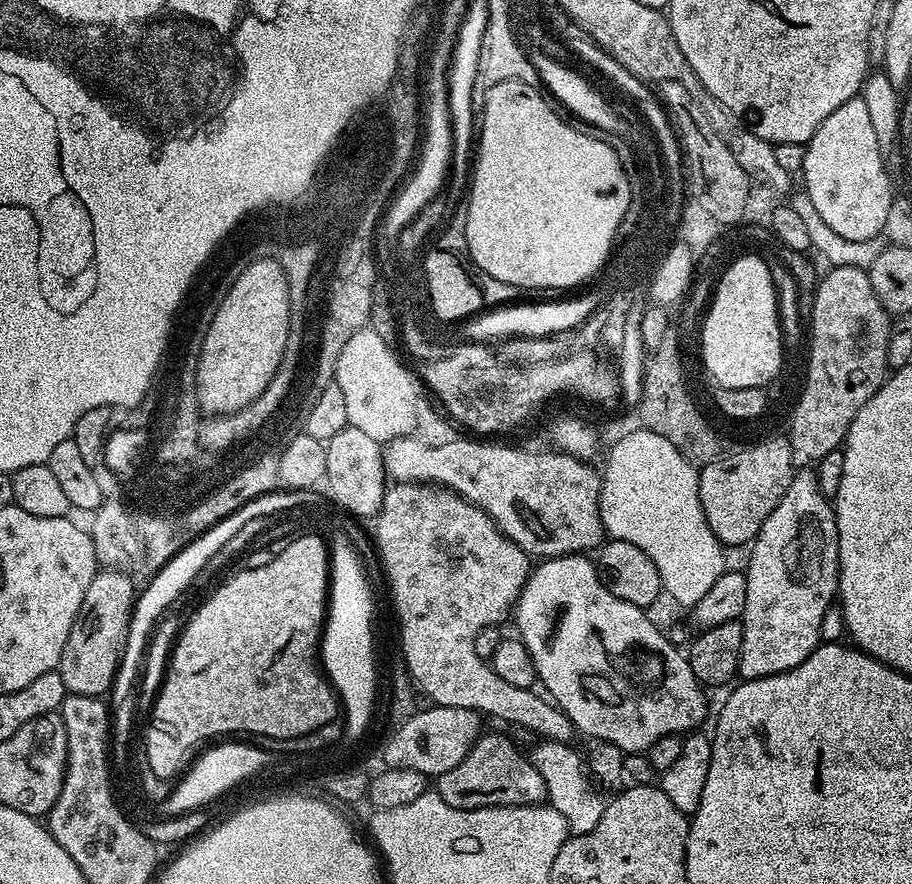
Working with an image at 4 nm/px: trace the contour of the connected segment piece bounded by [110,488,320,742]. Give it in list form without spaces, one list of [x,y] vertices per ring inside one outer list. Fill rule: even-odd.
[[[297,488],[273,490],[262,494],[242,505],[234,513],[224,517],[220,522],[181,549],[163,567],[155,571],[155,574],[152,576],[153,579],[145,589],[141,589],[141,592],[137,595],[136,603],[133,605],[131,624],[127,632],[127,646],[124,647],[116,680],[110,692],[110,697],[112,696],[113,698],[113,700],[110,700],[112,705],[110,730],[117,741],[123,742],[128,735],[133,733],[132,722],[134,720],[134,712],[136,713],[136,702],[133,698],[134,687],[149,638],[151,637],[150,630],[153,628],[156,620],[159,621],[162,618],[163,611],[169,604],[181,597],[185,593],[184,590],[187,591],[190,588],[191,581],[202,570],[206,562],[214,554],[218,553],[220,548],[228,543],[245,524],[262,517],[277,517],[276,514],[286,510],[288,512],[295,511],[302,504],[308,503],[308,500],[317,505],[320,500],[319,493],[315,489]]]

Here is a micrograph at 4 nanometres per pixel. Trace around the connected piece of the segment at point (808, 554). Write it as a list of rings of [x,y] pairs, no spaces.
[[[802,468],[792,473],[786,494],[778,498],[778,506],[770,510],[770,518],[762,522],[756,539],[750,545],[752,553],[748,556],[746,578],[746,610],[742,617],[744,637],[740,647],[741,681],[757,680],[786,670],[794,670],[822,641],[823,616],[834,604],[840,587],[840,551],[838,550],[838,526],[833,501],[822,494],[818,478],[812,468]]]

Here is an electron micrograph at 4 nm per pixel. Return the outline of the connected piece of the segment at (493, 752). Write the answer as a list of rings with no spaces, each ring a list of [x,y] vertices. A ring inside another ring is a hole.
[[[485,731],[474,742],[474,746],[446,774],[435,777],[434,790],[446,802],[458,810],[478,810],[494,806],[530,806],[543,804],[548,799],[546,782],[531,764],[529,757],[512,745],[508,736],[500,732]]]

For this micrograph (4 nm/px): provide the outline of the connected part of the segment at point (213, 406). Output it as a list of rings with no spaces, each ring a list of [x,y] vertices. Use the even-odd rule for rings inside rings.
[[[256,264],[256,268],[242,270],[231,293],[225,297],[222,310],[216,313],[216,319],[206,329],[206,342],[201,345],[196,359],[201,413],[209,417],[228,416],[269,391],[271,378],[278,370],[283,351],[286,350],[289,314],[288,300],[284,300],[284,276],[280,276],[280,268],[276,268],[276,264]]]

